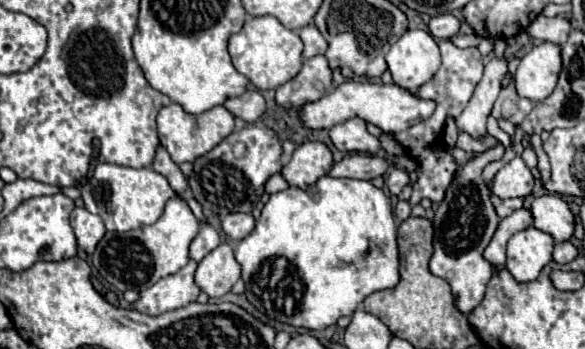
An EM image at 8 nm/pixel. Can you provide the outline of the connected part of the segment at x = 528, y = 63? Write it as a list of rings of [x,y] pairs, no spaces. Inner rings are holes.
[[[552,42],[534,46],[520,58],[518,70],[514,74],[516,94],[528,98],[530,102],[542,102],[554,90],[560,68],[560,46]]]

